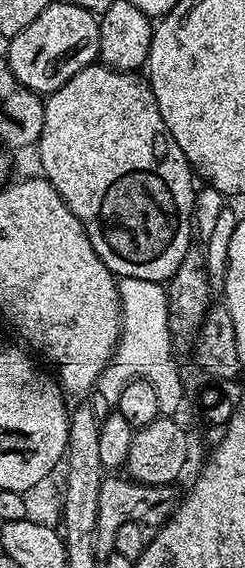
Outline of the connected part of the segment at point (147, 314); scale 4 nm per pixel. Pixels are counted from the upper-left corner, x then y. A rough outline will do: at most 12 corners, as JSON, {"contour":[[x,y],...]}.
{"contour":[[118,282],[120,337],[95,392],[114,405],[134,380],[161,416],[183,395],[161,282]]}

